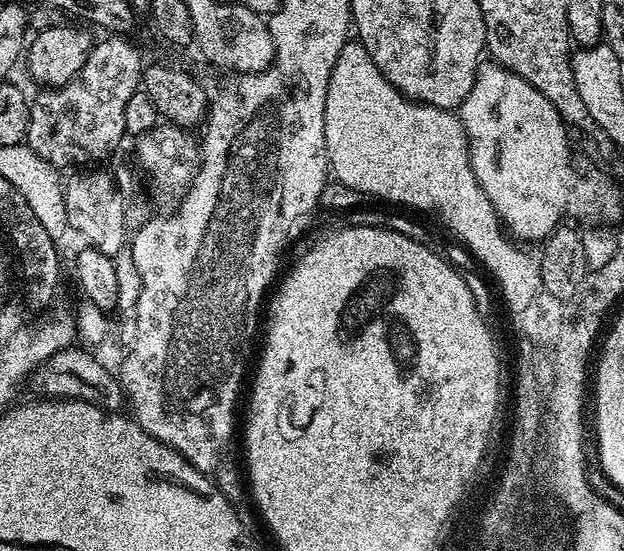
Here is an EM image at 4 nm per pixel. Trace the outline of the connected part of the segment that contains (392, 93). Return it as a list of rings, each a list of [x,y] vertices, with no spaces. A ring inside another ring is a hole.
[[[348,41],[328,81],[324,133],[326,154],[333,155],[334,166],[346,183],[386,196],[387,204],[403,203],[438,215],[494,274],[508,310],[525,313],[532,306],[542,286],[539,264],[508,238],[492,201],[480,189],[472,173],[462,120],[454,111],[407,99],[380,73],[362,43]]]

